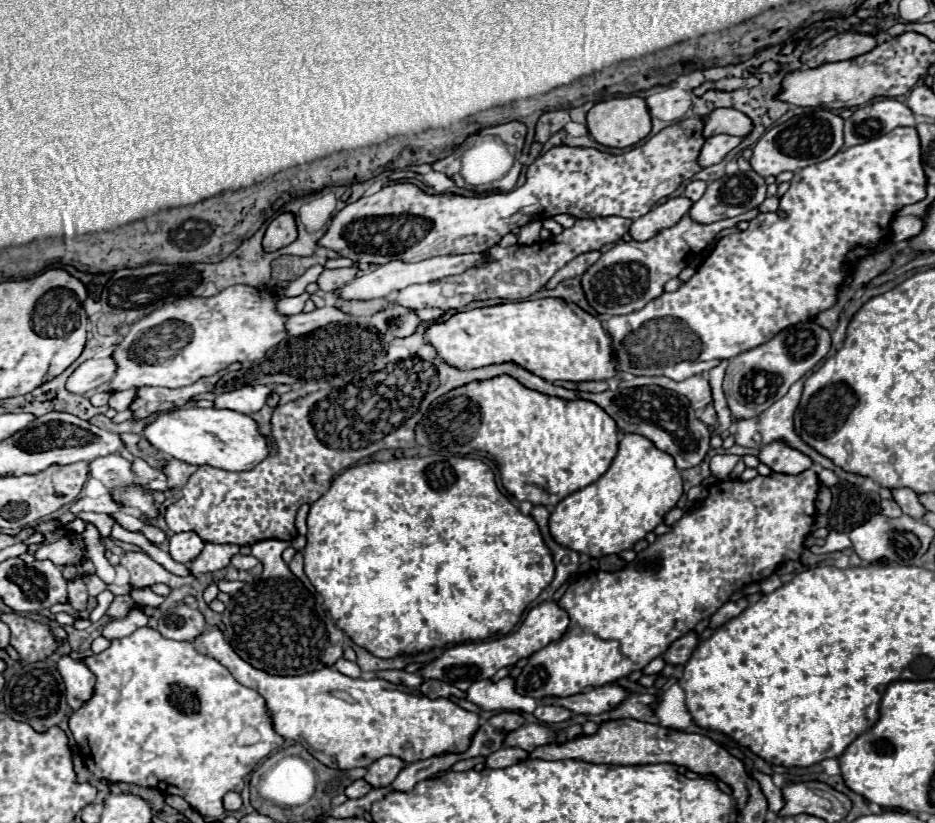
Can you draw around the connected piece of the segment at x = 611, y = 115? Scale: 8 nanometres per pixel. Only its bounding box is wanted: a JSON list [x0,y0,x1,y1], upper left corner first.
[587,96,651,148]

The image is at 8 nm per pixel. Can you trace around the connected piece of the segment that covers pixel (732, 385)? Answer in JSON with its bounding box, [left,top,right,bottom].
[723,322,831,422]

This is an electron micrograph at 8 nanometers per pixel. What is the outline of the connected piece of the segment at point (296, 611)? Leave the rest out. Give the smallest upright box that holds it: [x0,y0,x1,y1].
[223,540,343,676]

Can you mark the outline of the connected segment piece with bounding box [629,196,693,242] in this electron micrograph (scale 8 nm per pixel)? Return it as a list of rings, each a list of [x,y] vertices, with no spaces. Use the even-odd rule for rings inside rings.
[[[687,196],[669,198],[667,202],[653,206],[645,216],[633,220],[629,234],[639,242],[649,240],[649,238],[653,238],[653,234],[657,234],[669,226],[675,226],[689,212],[691,204],[693,202]]]

